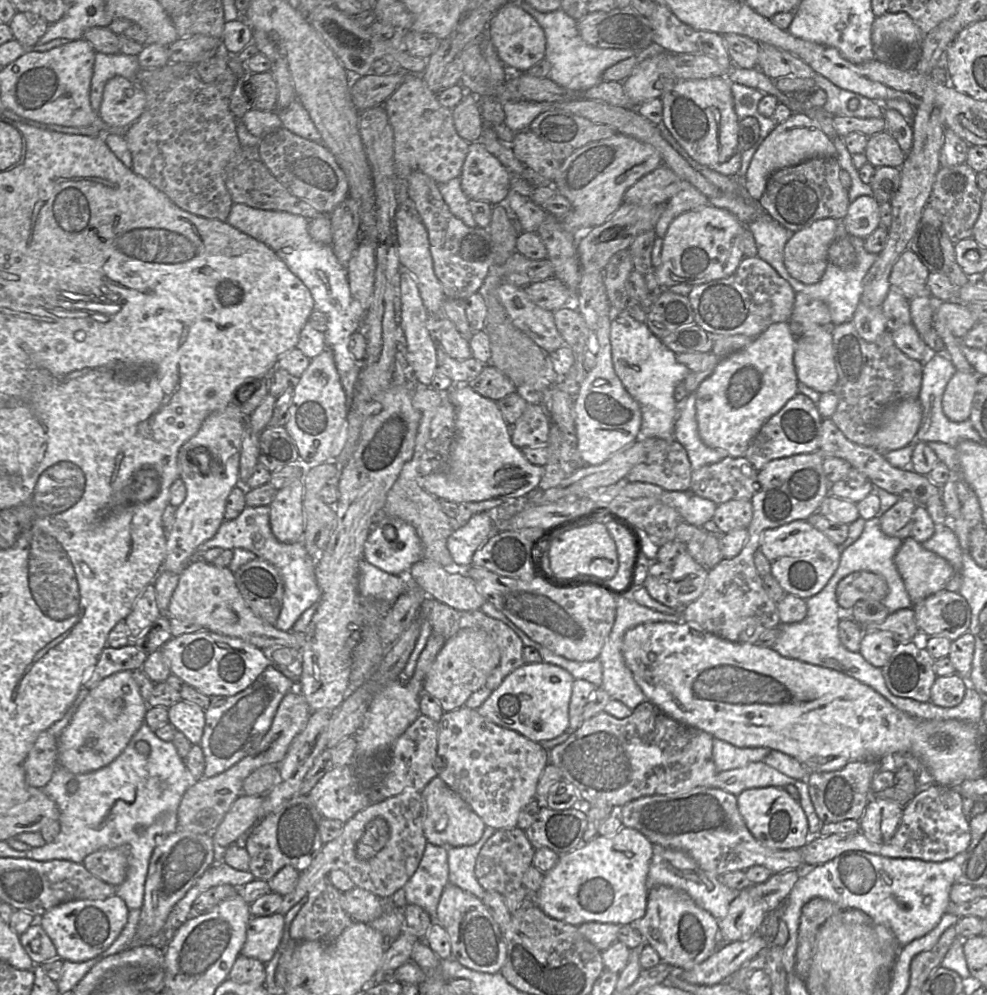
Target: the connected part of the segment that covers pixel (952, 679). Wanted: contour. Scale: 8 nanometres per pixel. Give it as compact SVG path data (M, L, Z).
M957 673L937 676L930 691L930 702L939 707L956 707L967 690L967 679Z

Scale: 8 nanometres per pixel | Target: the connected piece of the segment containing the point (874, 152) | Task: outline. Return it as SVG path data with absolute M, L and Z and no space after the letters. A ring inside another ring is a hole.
M887 131L868 137L865 155L868 163L875 168L883 166L900 168L906 158L898 142Z

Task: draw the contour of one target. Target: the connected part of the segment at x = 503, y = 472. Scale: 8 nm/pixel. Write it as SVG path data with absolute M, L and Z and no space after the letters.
M454 385L449 400L455 408L455 434L444 470L420 476L425 491L457 504L490 499L516 500L539 487L544 467L531 464L511 441L510 426L496 401L485 398L469 385Z

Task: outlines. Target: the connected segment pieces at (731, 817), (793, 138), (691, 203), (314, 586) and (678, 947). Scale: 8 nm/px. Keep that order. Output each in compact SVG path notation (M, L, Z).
M696 787L686 792L640 797L622 806L617 814L623 826L641 832L653 844L686 853L702 870L714 876L746 871L755 865L764 866L774 874L805 864L799 849L772 849L756 840L738 810L737 797L718 788Z
M792 113L786 121L776 125L753 155L745 176L745 188L749 196L758 202L766 189L768 179L777 170L798 165L815 157L836 157L836 154L837 150L832 140L822 132L818 125L806 113Z
M693 185L681 190L666 202L655 227L657 238L664 239L670 224L681 214L707 205L709 199Z
M247 506L232 520L224 520L213 537L202 543L192 556L192 561L201 560L207 549L219 547L232 550L232 560L228 569L233 573L245 563L257 558L271 563L279 572L284 586L282 607L275 623L281 631L289 631L304 611L316 605L321 591L315 577L317 559L306 550L302 540L294 543L280 542L273 534L270 526L270 506Z
M657 886L650 889L645 915L629 925L657 951L661 962L673 966L676 971L689 970L709 958L715 952L716 937L719 931L717 919L699 907L688 894L668 886Z

